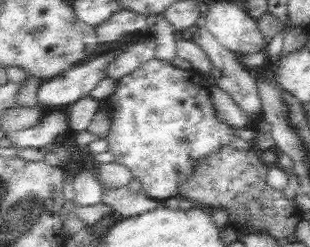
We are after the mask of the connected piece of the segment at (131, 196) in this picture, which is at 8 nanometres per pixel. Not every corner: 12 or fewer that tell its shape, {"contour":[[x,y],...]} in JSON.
{"contour":[[98,162],[89,171],[101,183],[100,203],[127,218],[165,205],[123,187],[104,185]]}

